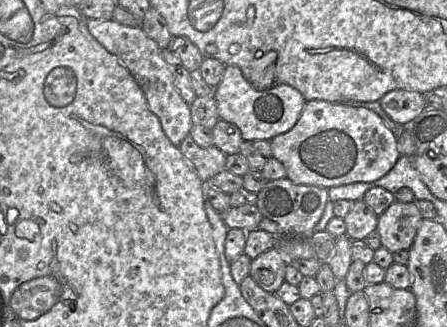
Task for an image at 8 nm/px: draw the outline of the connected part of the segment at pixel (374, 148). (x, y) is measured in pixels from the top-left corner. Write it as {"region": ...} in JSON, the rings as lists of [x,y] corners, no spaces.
{"region":[[[327,100],[306,101],[296,124],[270,140],[272,156],[286,169],[287,178],[295,184],[331,188],[355,182],[374,182],[386,175],[401,156],[397,135],[374,111],[362,106],[348,106]]]}

